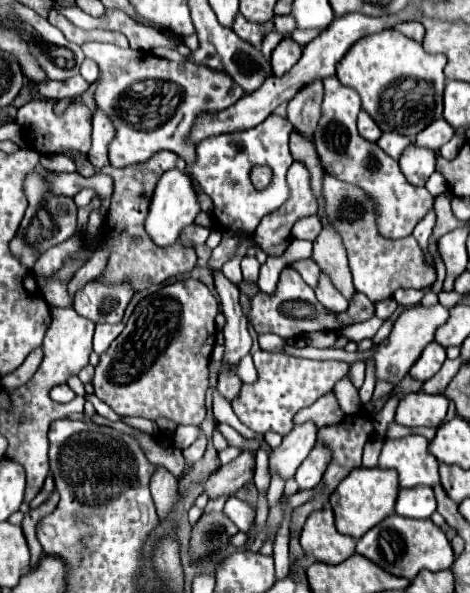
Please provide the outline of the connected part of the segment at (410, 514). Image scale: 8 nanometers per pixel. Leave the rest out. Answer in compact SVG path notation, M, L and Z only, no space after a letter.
M401 488L395 504L395 512L405 518L429 518L435 512L433 488Z

